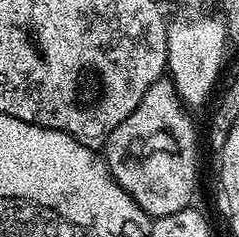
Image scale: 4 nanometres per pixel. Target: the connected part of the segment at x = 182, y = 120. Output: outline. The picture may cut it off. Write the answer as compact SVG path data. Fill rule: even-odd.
M162 77L155 80L151 89L143 93L143 101L107 137L103 148L103 158L108 165L113 179L153 219L162 219L171 213L179 213L184 207L194 202L193 194L197 191L197 131L193 128L190 108L181 102L172 79Z

